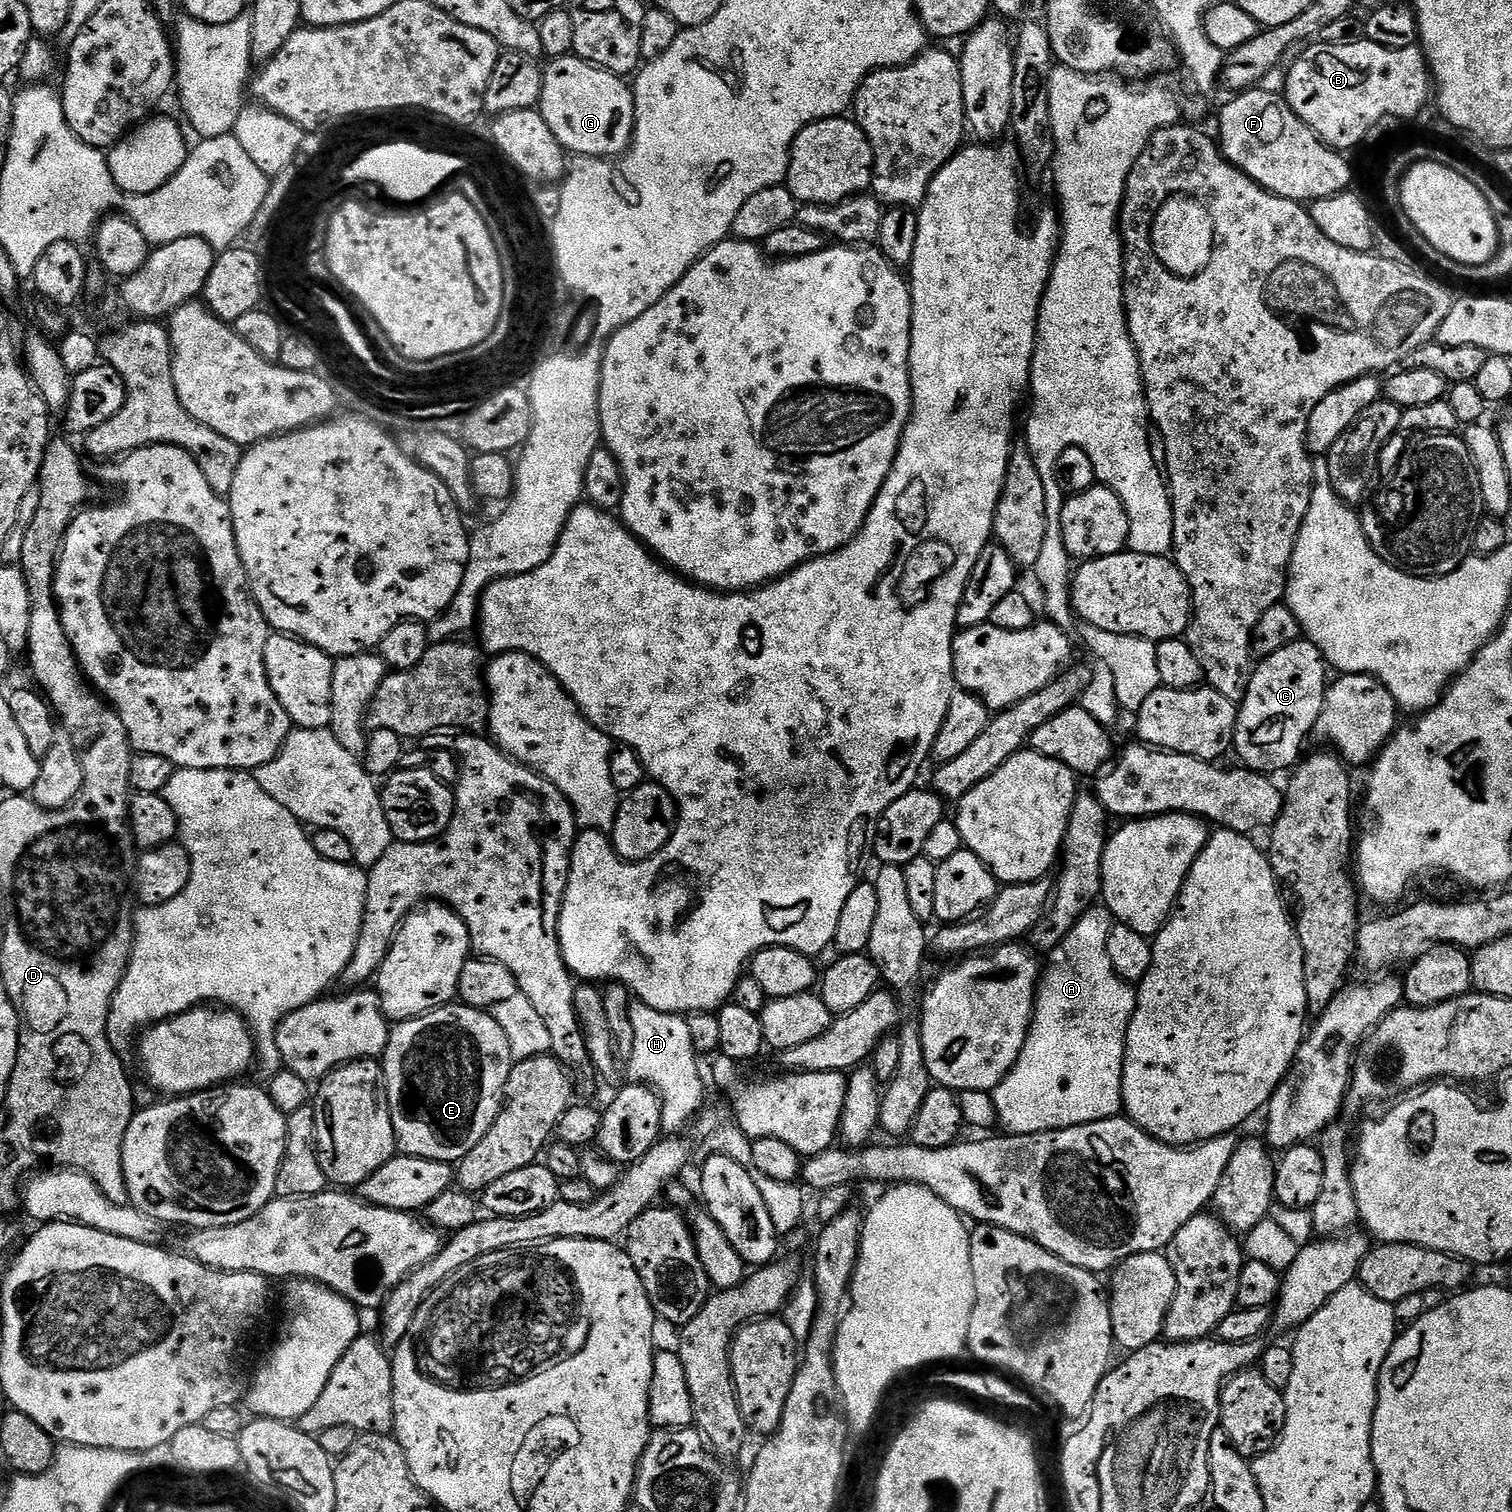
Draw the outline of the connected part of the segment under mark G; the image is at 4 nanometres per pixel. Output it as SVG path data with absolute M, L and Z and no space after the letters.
M575 54L552 60L549 65L549 68L543 69L544 81L538 110L546 126L554 130L554 138L558 138L558 142L569 153L576 152L572 154L577 157L615 158L623 156L632 144L634 134L634 98L629 81L623 76L615 76L612 72L596 68Z

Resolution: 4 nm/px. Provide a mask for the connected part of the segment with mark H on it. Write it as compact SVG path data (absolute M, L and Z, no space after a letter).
M636 1002L630 1010L630 1026L634 1026L634 1054L626 1066L627 1079L655 1090L662 1102L664 1132L680 1134L704 1104L704 1080L696 1065L698 1053L690 1042L687 1019L683 1015L654 1010Z

